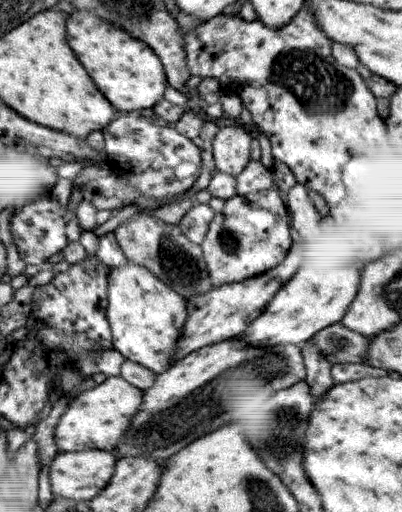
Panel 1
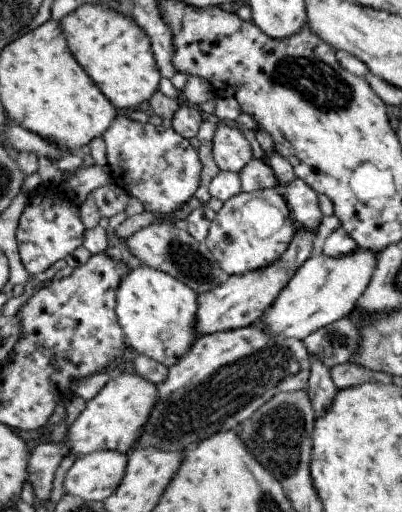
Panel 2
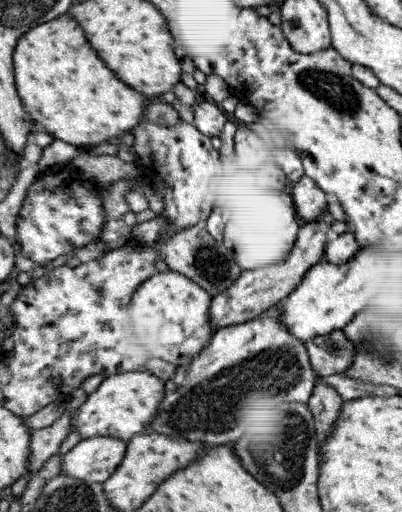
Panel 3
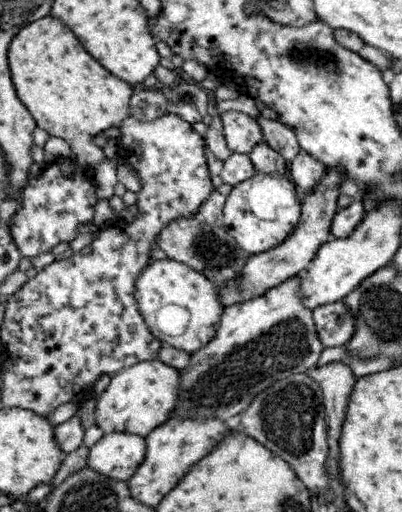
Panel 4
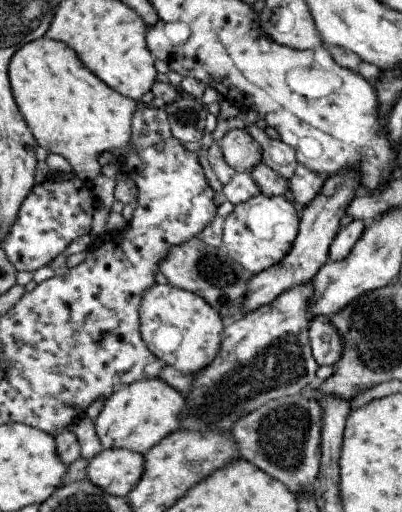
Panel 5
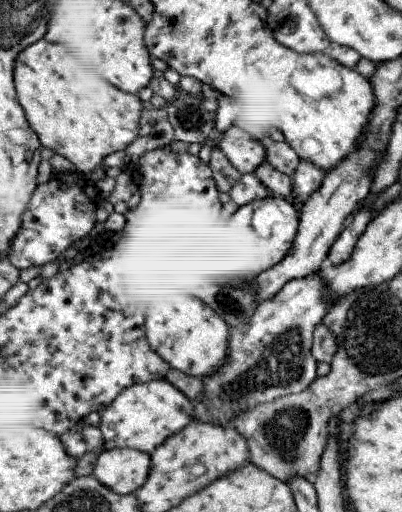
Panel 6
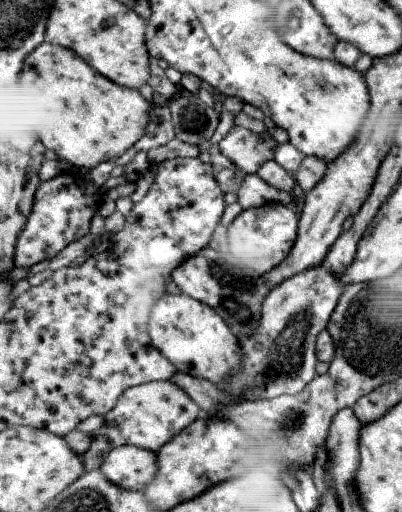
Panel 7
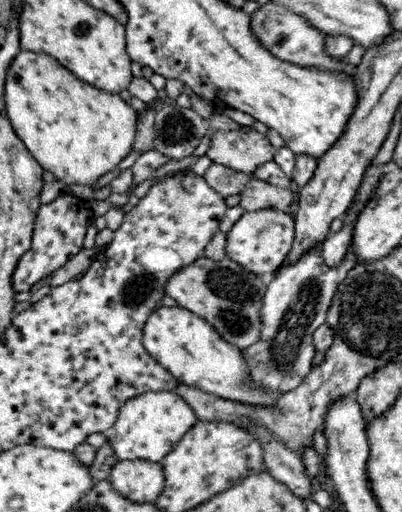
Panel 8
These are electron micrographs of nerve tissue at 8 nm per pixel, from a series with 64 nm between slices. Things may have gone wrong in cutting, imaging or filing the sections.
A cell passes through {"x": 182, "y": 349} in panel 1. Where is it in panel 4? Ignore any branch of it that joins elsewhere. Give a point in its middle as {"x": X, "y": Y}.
{"x": 266, "y": 271}

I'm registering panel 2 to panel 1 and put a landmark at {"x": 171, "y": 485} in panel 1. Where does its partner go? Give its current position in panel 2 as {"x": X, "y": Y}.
{"x": 174, "y": 483}

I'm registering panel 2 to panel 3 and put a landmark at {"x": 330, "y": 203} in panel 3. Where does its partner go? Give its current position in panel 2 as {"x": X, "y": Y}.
{"x": 324, "y": 200}

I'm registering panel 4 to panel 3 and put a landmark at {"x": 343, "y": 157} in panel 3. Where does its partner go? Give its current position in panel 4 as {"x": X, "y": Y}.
{"x": 336, "y": 131}

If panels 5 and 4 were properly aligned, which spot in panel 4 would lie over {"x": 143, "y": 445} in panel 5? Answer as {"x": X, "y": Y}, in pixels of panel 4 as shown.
{"x": 150, "y": 428}

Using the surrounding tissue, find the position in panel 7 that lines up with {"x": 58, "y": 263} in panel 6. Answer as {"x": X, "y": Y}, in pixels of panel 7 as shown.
{"x": 58, "y": 263}

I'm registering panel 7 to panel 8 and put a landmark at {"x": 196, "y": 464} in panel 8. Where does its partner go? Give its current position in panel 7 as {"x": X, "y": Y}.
{"x": 198, "y": 456}

